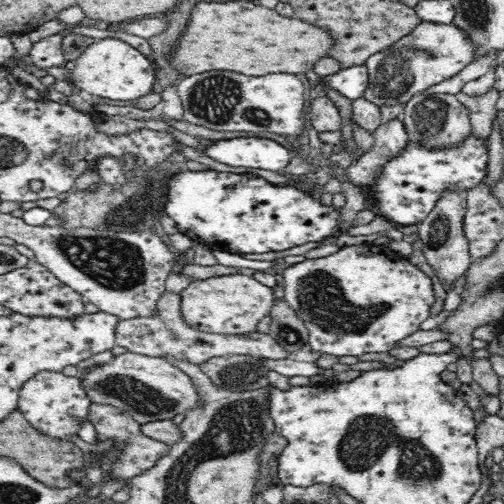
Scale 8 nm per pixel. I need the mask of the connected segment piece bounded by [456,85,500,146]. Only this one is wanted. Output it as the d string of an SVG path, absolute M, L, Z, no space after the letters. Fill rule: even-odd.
M493 85L488 89L488 92L481 94L480 96L466 96L461 92L456 94L456 97L460 99L460 101L464 102L464 105L470 109L470 122L472 123L472 133L474 135L478 135L478 137L484 139L486 141L487 146L487 136L491 131L491 124L493 120L496 119L497 112L496 110L496 101L499 98L500 91L498 91Z

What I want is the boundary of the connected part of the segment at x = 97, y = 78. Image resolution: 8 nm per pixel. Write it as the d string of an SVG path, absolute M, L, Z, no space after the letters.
M105 38L94 40L71 66L75 84L94 96L112 100L137 100L148 94L154 85L154 70L148 60L126 42Z

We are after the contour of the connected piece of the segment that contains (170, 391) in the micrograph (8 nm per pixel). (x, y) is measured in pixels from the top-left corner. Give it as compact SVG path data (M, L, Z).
M123 352L114 355L107 363L87 368L80 382L88 402L118 408L140 425L171 419L174 415L192 408L197 401L189 375L172 366L162 356Z

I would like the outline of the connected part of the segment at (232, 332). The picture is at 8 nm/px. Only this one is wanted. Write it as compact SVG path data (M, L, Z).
M241 273L190 281L179 295L180 319L188 327L222 336L242 336L256 332L258 323L270 314L273 300L276 299L271 287Z

